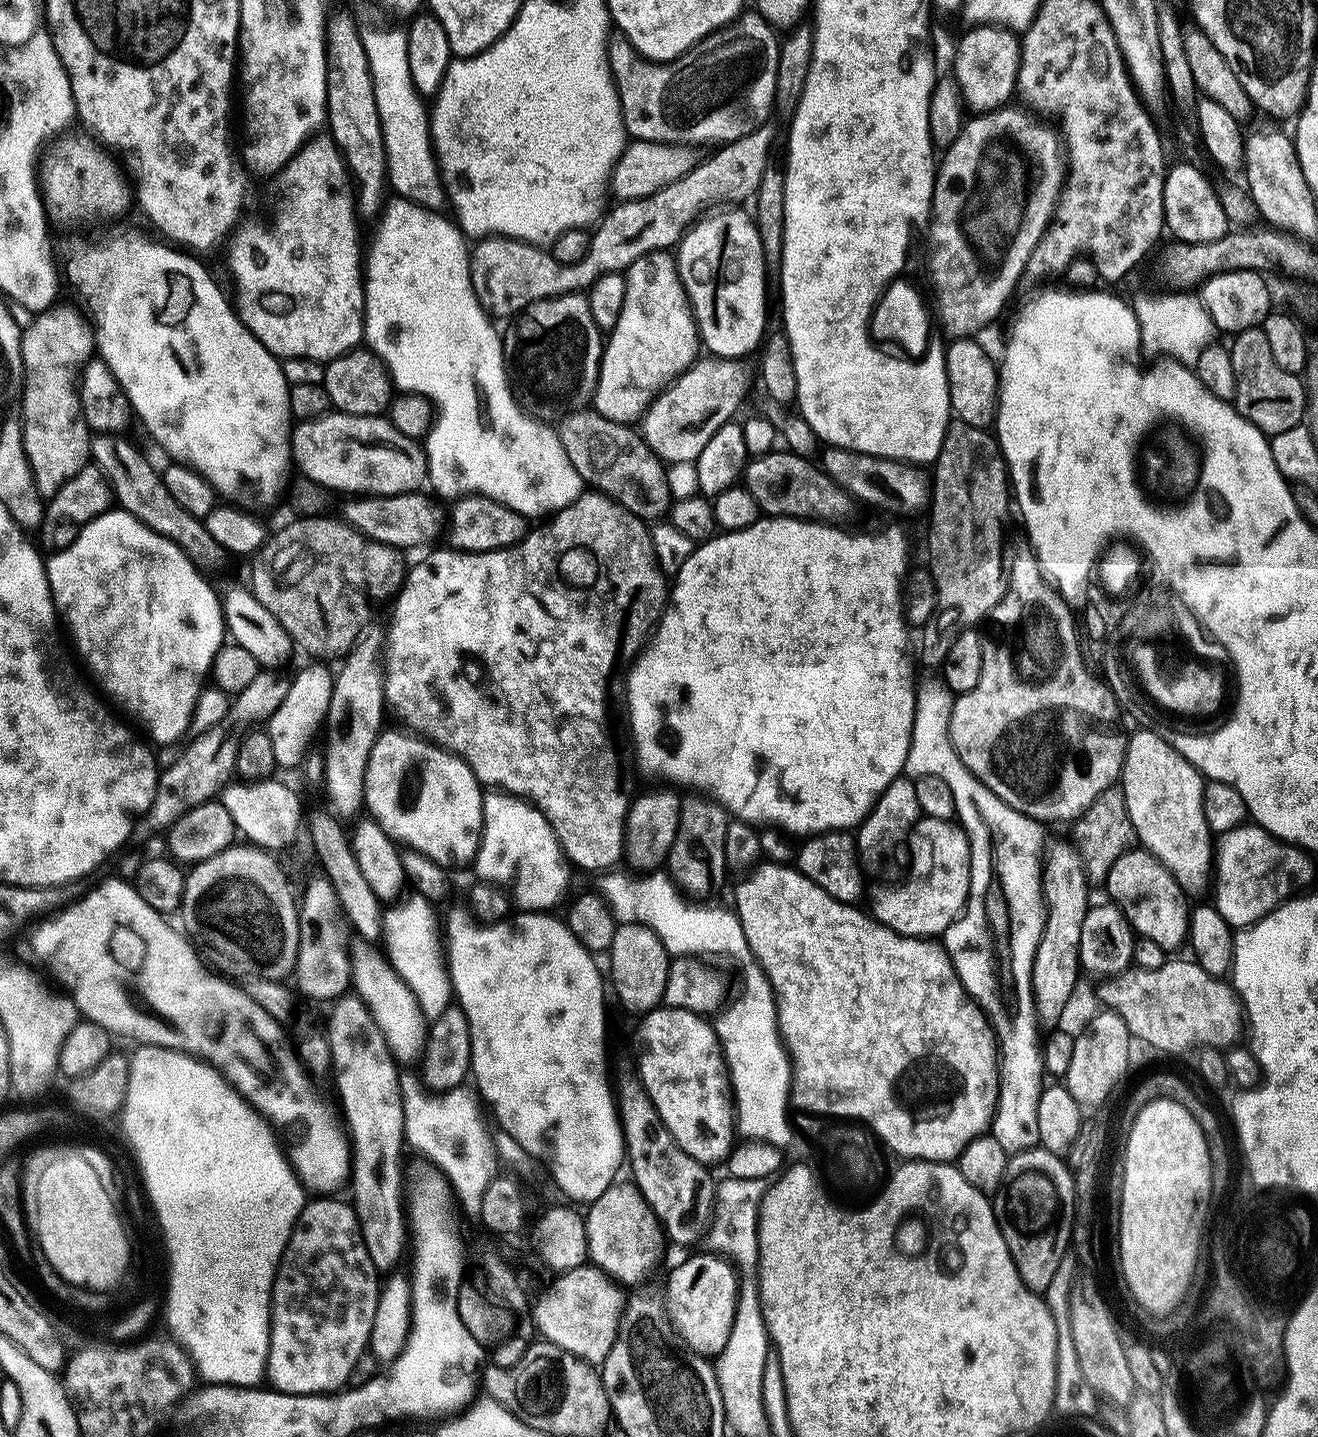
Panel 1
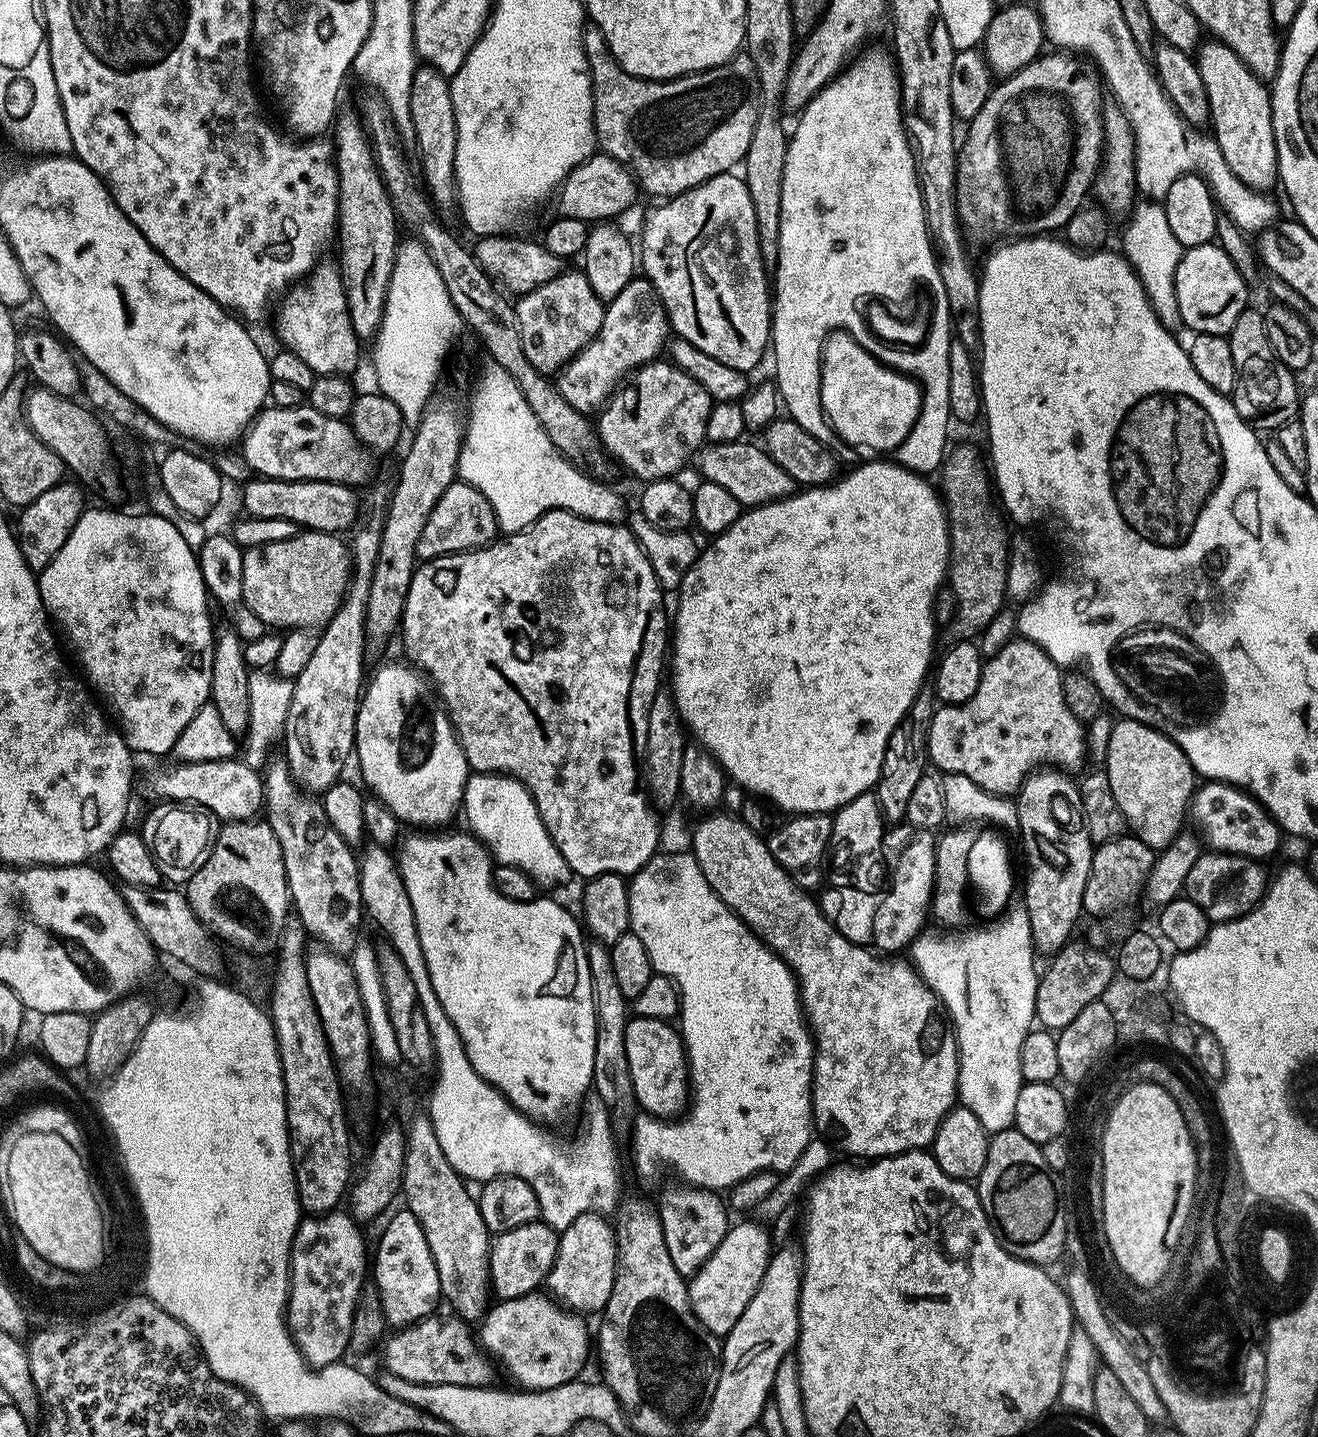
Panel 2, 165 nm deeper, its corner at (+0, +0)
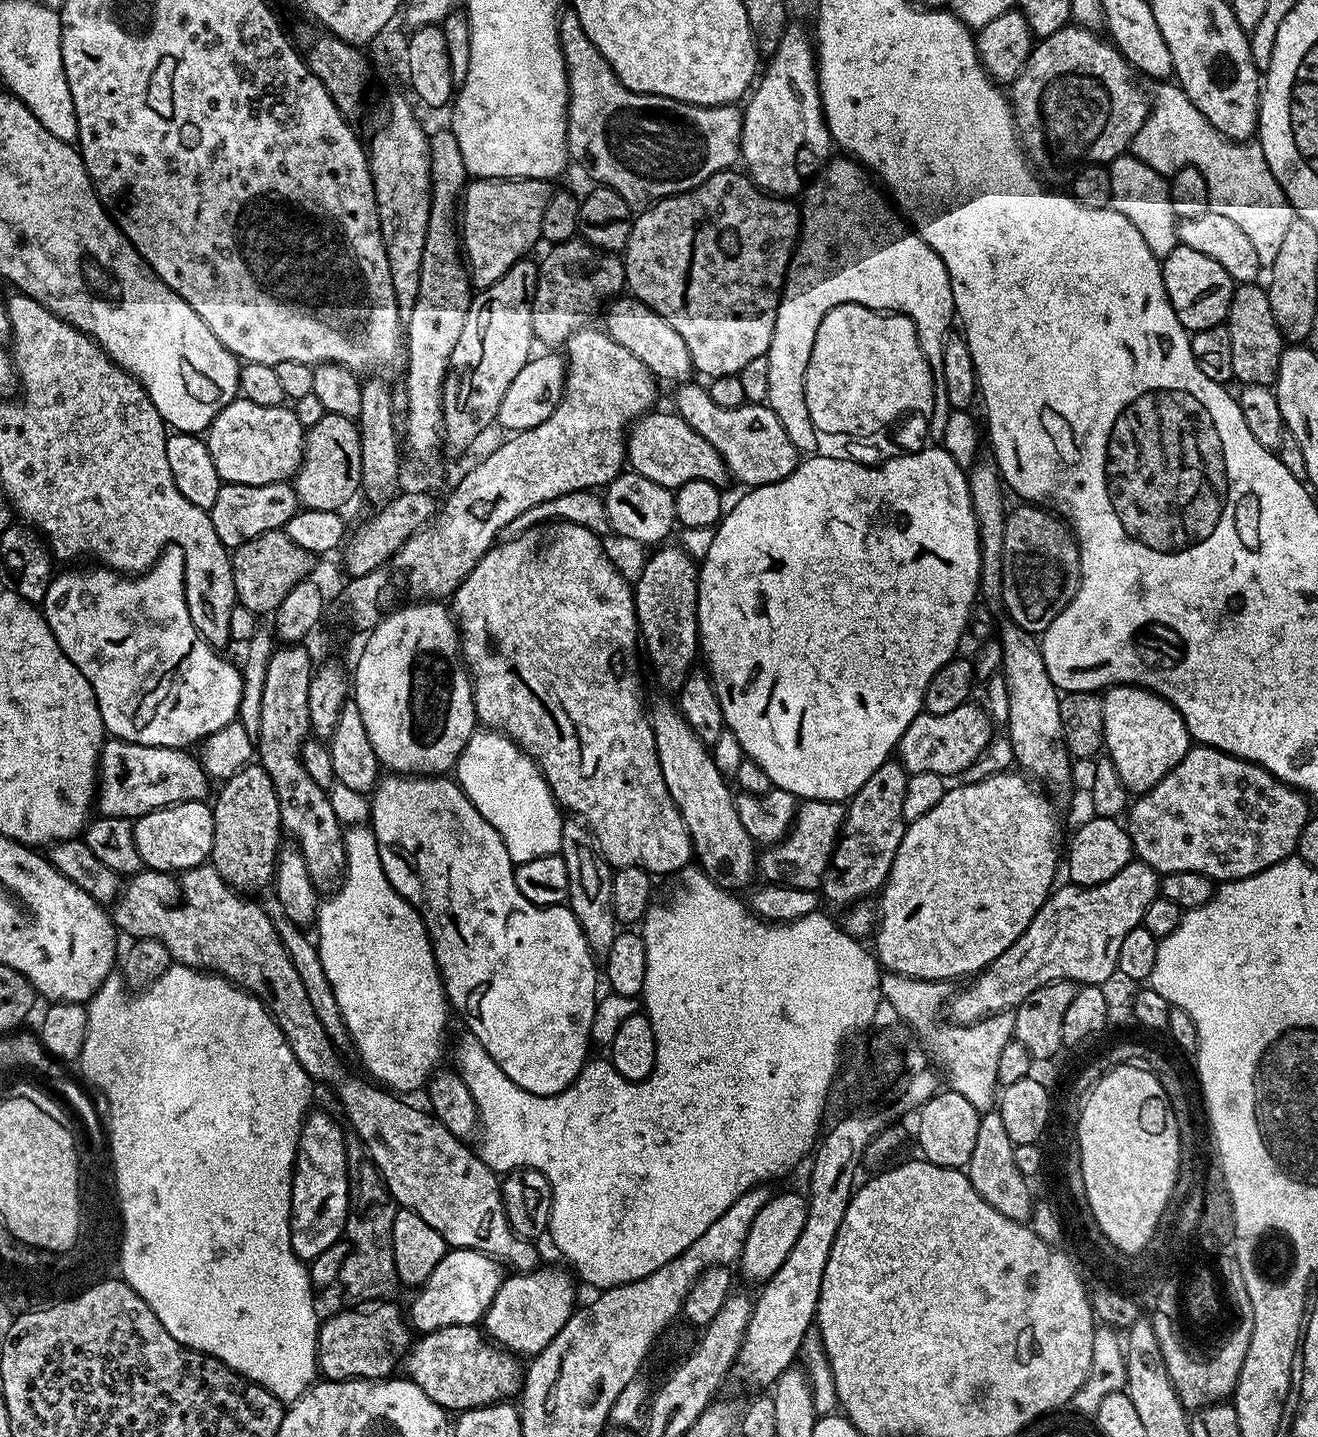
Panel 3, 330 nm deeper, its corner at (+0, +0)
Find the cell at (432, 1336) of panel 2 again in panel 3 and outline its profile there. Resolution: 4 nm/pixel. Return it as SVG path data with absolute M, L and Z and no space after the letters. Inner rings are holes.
M392 1303L336 1312L321 1323L320 1333L316 1335L316 1367L325 1381L383 1380L401 1367L410 1347L410 1324L402 1308Z

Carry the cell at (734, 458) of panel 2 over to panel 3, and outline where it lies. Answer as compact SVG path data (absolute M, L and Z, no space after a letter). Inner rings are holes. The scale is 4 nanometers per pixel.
M653 410L632 421L626 433L626 460L631 471L642 474L642 478L650 478L650 482L658 482L658 486L673 490L695 480L717 486L724 486L730 480L726 462L718 450L714 450L698 430L691 428L672 410Z

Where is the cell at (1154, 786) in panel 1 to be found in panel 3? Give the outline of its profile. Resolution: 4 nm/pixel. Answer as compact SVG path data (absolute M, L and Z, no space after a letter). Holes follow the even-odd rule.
M1118 684L1103 693L1105 712L1104 745L1106 755L1114 762L1114 770L1118 770L1118 778L1128 788L1129 793L1139 794L1149 792L1159 780L1166 778L1178 762L1188 753L1190 737L1186 730L1186 722L1182 714L1173 706L1170 700L1162 699L1159 694L1148 688L1138 688L1135 684Z

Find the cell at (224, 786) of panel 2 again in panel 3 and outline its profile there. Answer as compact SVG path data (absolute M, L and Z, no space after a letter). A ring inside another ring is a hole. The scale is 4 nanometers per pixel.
M105 739L100 747L100 766L95 807L101 816L145 816L156 808L207 797L210 777L195 755L183 748L155 748L129 740Z

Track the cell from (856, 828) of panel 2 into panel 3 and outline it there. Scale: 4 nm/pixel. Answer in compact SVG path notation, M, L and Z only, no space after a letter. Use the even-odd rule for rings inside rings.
M806 800L797 807L792 830L778 841L769 844L759 853L758 872L769 885L816 890L823 885L824 875L832 862L832 852L844 825L843 803L834 800Z

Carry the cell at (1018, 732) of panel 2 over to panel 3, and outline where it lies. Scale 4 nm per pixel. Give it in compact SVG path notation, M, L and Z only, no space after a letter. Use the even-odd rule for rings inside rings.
M975 702L958 706L958 710L950 710L950 714L921 711L902 734L898 745L898 760L910 774L959 777L984 753L993 738L992 720Z

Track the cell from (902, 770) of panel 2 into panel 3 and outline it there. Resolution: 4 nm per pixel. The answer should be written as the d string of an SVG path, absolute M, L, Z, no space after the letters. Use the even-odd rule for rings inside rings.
M899 762L878 766L878 770L874 770L868 781L847 801L844 825L840 828L832 862L824 875L822 896L825 901L852 906L867 901L871 892L876 894L883 889L904 837L906 821L902 802L906 798L909 775Z

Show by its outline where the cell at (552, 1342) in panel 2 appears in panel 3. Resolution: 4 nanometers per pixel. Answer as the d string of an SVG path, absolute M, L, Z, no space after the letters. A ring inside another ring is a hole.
M477 1325L446 1326L442 1330L423 1333L420 1341L409 1347L408 1355L402 1368L407 1379L414 1381L439 1408L449 1414L468 1412L472 1408L480 1408L483 1404L494 1404L515 1397L522 1388L522 1364L513 1353L489 1342L485 1333Z

